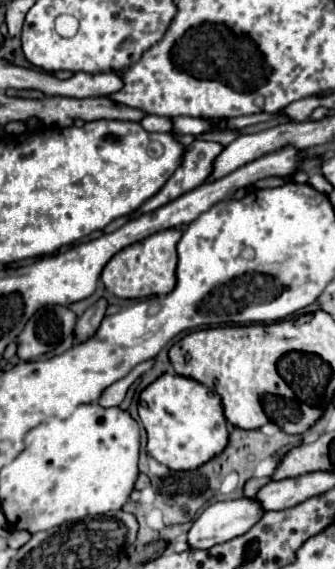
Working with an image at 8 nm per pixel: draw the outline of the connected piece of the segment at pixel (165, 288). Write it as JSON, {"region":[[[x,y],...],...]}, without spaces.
{"region":[[[165,229],[163,233],[155,233],[147,237],[147,241],[139,241],[121,249],[103,269],[101,281],[103,285],[121,299],[143,299],[153,295],[167,295],[177,285],[177,243],[181,239],[179,229]]]}

